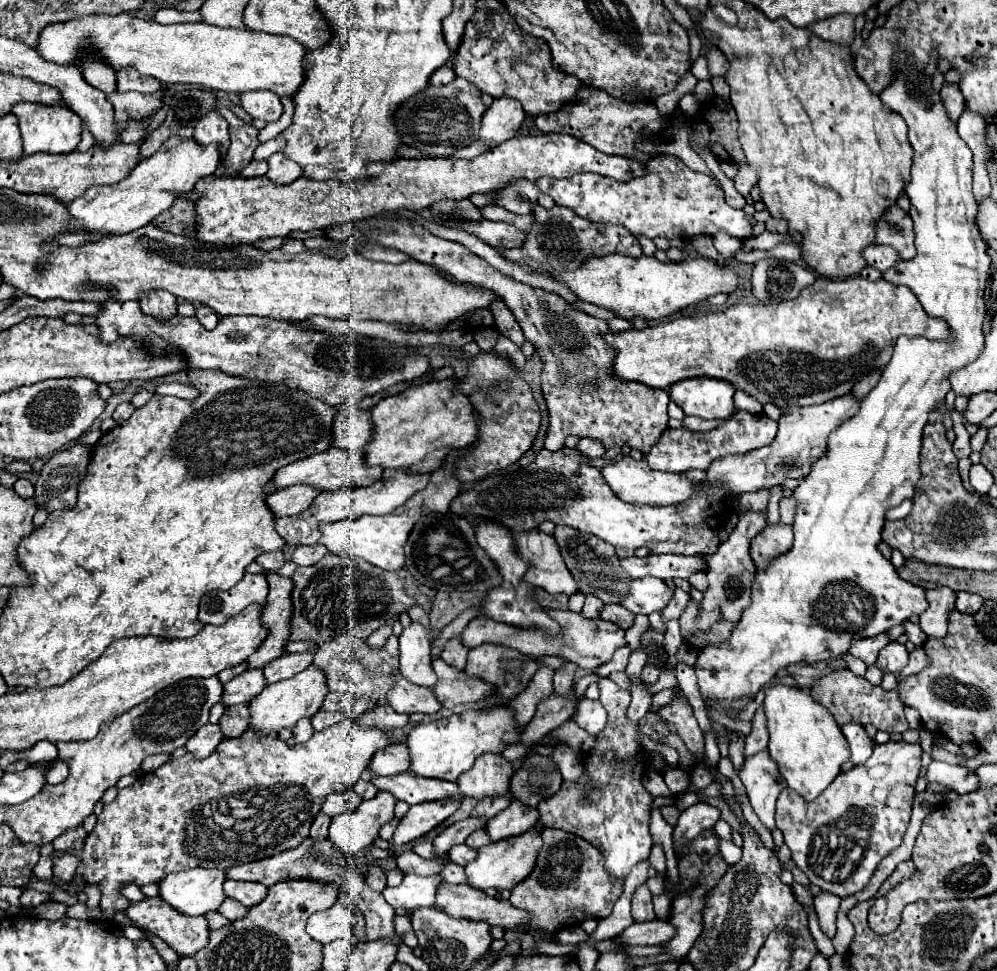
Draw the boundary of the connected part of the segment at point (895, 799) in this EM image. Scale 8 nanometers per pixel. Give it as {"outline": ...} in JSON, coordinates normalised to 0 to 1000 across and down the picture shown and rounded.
{"outline":[[[891,762],[889,766],[877,768],[877,774],[869,783],[869,787],[863,787],[851,795],[845,795],[818,824],[808,826],[792,812],[788,812],[780,820],[778,851],[784,855],[786,867],[794,875],[794,884],[798,892],[810,902],[814,910],[843,925],[859,921],[871,910],[881,888],[905,869],[907,857],[913,847],[915,824],[919,818],[917,809],[925,789],[923,779],[925,779],[925,768],[921,764],[911,766],[907,762],[903,764]]]}

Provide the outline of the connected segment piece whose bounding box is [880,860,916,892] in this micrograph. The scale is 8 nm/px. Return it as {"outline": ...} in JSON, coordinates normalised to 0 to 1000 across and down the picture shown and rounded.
{"outline":[[[911,886],[911,888],[903,888],[903,890],[899,892],[899,896],[895,898],[895,902],[883,912],[883,919],[891,919],[891,917],[895,917],[901,908],[913,904],[917,898],[919,898],[919,892],[917,892],[915,886]]]}

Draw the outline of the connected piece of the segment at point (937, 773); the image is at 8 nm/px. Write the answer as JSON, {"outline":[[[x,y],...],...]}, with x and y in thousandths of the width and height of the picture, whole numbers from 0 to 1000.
{"outline":[[[933,785],[931,789],[931,805],[941,805],[955,812],[959,818],[971,818],[981,814],[983,803],[981,799],[965,789],[955,789],[949,785]]]}

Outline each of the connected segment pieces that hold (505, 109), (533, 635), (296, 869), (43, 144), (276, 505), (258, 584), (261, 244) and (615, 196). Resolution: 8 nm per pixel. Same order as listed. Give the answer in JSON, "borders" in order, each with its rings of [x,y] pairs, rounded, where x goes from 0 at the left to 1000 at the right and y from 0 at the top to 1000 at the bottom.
{"borders":[[[[502,99],[495,101],[493,109],[487,113],[485,122],[483,122],[483,134],[481,134],[481,142],[485,146],[506,146],[510,142],[516,142],[522,134],[522,130],[526,128],[526,113],[522,109],[522,105],[510,101],[510,99]]],[[[548,626],[550,634],[554,639],[558,639],[564,647],[562,655],[552,655],[546,653],[544,649],[522,649],[518,645],[510,645],[504,641],[497,641],[493,636],[475,636],[463,651],[463,661],[469,667],[477,667],[485,661],[493,661],[493,663],[504,663],[510,667],[516,667],[532,678],[542,678],[542,676],[564,676],[570,682],[580,684],[582,688],[600,688],[604,684],[608,684],[616,669],[622,665],[628,665],[626,659],[626,649],[616,643],[616,641],[608,641],[608,639],[588,639],[584,632],[576,632],[570,628],[556,628],[556,626]]],[[[307,863],[301,871],[297,871],[291,877],[235,892],[235,894],[229,896],[229,902],[233,906],[251,906],[251,908],[261,908],[265,912],[275,912],[277,908],[297,906],[297,904],[313,904],[315,908],[337,908],[339,915],[341,915],[341,919],[347,921],[349,929],[353,933],[357,933],[365,941],[369,968],[391,966],[391,964],[397,962],[395,960],[395,950],[393,950],[395,943],[397,943],[395,935],[389,933],[389,929],[385,927],[383,919],[375,919],[367,910],[367,904],[365,904],[365,900],[361,898],[359,890],[357,890],[357,882],[341,880],[341,875],[337,875],[337,871],[333,871],[333,867],[329,867],[329,863],[325,863],[325,865]]],[[[18,105],[16,109],[12,109],[12,117],[18,122],[26,161],[36,159],[36,157],[68,159],[68,157],[74,157],[78,146],[80,146],[82,124],[72,113],[68,113],[66,109],[44,109],[44,107]]],[[[293,501],[279,505],[269,511],[269,521],[271,525],[281,533],[281,531],[291,531],[291,529],[301,529],[305,527],[313,515],[321,509],[321,505],[313,501]]],[[[245,591],[231,608],[215,608],[201,618],[199,636],[205,643],[225,643],[251,622],[265,622],[269,614],[269,597],[265,591]]],[[[265,245],[265,247],[253,249],[253,253],[265,257],[265,260],[273,260],[273,257],[277,257],[277,255],[283,253],[283,247],[285,247],[285,245]]],[[[656,161],[650,167],[650,177],[642,183],[634,183],[630,187],[618,187],[614,183],[606,183],[602,179],[576,179],[570,185],[558,185],[558,183],[542,183],[538,192],[556,204],[560,212],[574,214],[580,222],[590,225],[594,229],[614,229],[628,233],[636,243],[646,241],[650,245],[694,245],[700,241],[716,243],[718,239],[726,237],[732,243],[738,245],[752,245],[754,233],[748,227],[744,216],[738,216],[726,208],[726,198],[716,189],[716,185],[710,179],[692,175],[682,163],[678,161]]]]}

